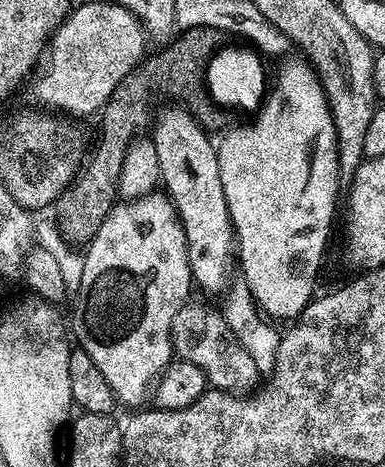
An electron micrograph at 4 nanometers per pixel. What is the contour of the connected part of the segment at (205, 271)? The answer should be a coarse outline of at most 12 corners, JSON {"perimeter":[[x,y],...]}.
{"perimeter":[[188,109],[154,117],[160,185],[193,281],[224,291],[235,231],[214,139]]}

